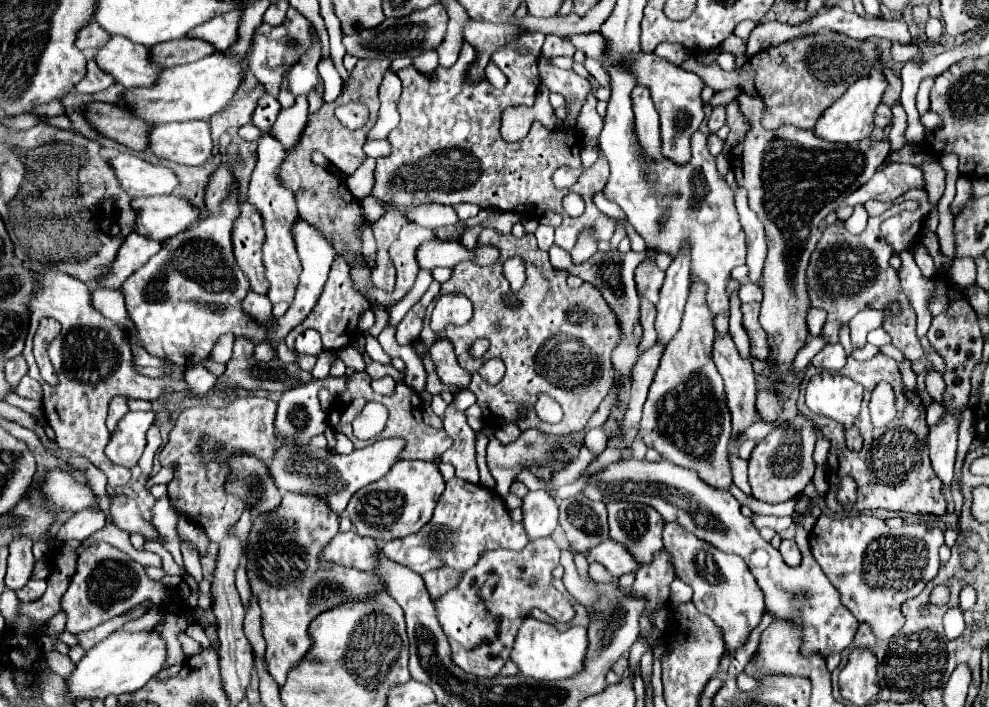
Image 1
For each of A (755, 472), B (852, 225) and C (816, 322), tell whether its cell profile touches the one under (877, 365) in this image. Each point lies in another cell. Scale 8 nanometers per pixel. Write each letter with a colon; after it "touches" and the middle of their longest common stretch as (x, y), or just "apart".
A: touches (809, 420)
B: apart
C: apart

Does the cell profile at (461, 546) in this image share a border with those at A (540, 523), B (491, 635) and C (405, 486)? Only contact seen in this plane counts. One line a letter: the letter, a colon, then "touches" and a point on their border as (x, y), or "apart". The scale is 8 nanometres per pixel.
A: touches (525, 531)
B: touches (492, 550)
C: touches (424, 524)

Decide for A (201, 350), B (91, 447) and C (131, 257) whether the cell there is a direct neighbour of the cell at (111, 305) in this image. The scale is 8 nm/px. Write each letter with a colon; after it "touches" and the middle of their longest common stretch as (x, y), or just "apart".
A: touches (123, 301)
B: touches (100, 311)
C: touches (106, 287)

